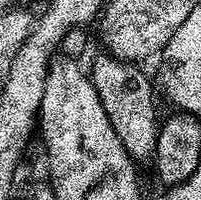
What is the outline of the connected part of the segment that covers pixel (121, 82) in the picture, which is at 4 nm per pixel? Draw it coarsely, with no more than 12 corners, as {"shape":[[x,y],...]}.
{"shape":[[102,51],[88,76],[135,163],[154,156],[160,117],[137,64]]}

